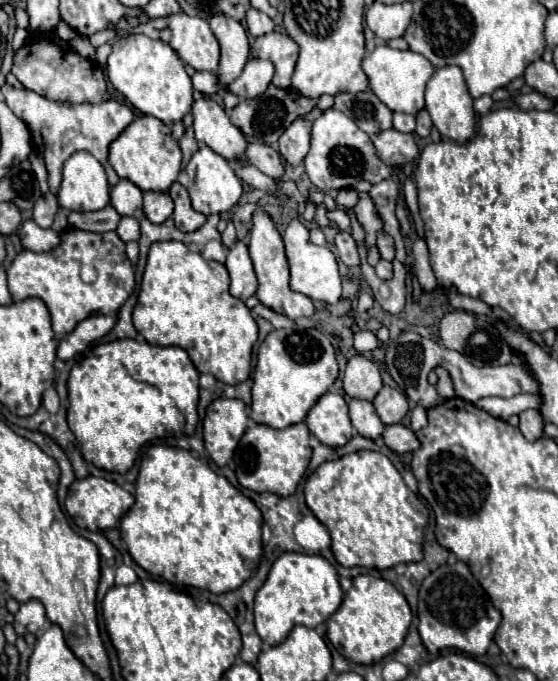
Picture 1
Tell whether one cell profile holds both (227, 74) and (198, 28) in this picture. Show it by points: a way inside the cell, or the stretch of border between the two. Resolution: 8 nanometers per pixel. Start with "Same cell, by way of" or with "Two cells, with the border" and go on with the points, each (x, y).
Two cells, with the border (207, 19), (214, 36), (218, 39), (221, 50), (219, 68), (215, 72)

